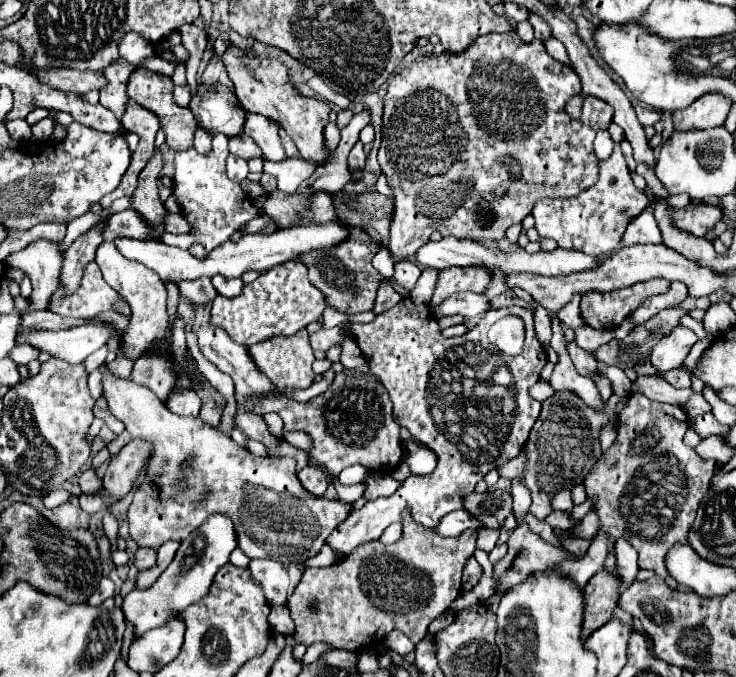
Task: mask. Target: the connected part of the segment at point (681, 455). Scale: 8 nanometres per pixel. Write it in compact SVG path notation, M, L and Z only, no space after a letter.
M632 393L626 407L618 415L618 437L614 445L596 463L596 469L584 479L588 497L598 497L594 511L600 517L600 531L606 531L612 541L624 537L638 551L638 567L650 569L662 577L670 589L678 589L678 583L666 571L666 553L676 545L688 545L688 533L692 529L700 499L708 493L712 479L712 463L706 463L692 447L684 443L684 433L688 429L688 415L684 407L652 401L642 393Z

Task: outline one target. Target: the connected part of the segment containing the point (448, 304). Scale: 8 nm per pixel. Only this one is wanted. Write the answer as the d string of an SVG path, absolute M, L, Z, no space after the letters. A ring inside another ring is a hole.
M462 291L456 295L450 295L440 305L430 305L436 319L446 315L462 315L466 319L476 317L482 311L490 309L490 301L486 295L476 295L472 291Z

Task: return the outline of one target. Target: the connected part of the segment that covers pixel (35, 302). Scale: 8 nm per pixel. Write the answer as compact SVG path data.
M38 239L24 247L22 251L12 253L6 259L8 267L22 269L32 279L32 309L40 309L48 305L48 295L56 289L60 269L64 263L64 251L60 249L60 243Z

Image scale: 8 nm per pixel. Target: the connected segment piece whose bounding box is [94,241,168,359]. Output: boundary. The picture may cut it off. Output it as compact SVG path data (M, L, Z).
M112 241L100 243L94 261L104 275L104 281L108 285L112 285L122 295L122 299L126 299L126 303L132 309L130 327L124 331L124 355L136 359L146 349L150 349L154 345L154 341L168 337L168 331L166 331L166 327L168 327L166 287L154 271L150 271L148 267L144 267L140 263L132 263L132 261L124 259L124 255L120 255L120 251L116 251L116 245Z

